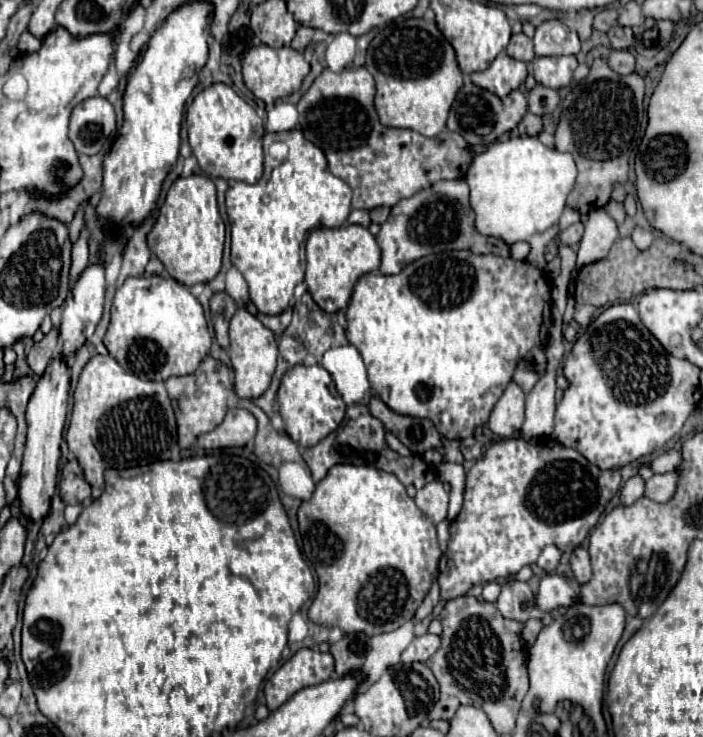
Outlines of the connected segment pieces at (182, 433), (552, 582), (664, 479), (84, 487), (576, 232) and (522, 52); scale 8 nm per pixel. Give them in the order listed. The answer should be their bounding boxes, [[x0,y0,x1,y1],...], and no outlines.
[[165,356,233,448],[535,574,577,612],[645,472,677,502],[59,458,91,504],[559,222,583,246],[505,34,535,62]]

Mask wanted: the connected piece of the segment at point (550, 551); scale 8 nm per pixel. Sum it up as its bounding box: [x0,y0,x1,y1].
[537,546,561,572]

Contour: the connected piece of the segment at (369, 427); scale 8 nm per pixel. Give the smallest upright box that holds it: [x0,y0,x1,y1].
[303,404,437,488]

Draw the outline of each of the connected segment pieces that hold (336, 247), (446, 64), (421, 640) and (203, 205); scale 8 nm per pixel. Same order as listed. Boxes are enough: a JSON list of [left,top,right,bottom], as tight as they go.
[[305,224,381,312],[365,18,463,136],[401,634,439,664],[147,176,225,286]]

